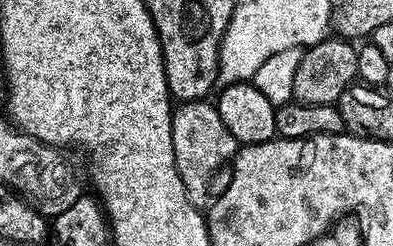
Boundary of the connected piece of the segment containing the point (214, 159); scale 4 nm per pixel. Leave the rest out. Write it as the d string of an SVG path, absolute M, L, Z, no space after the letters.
M210 101L183 103L174 111L172 145L176 149L176 169L184 189L195 207L202 209L211 202L210 186L222 166L233 164L240 150L239 141L228 131L217 106Z

